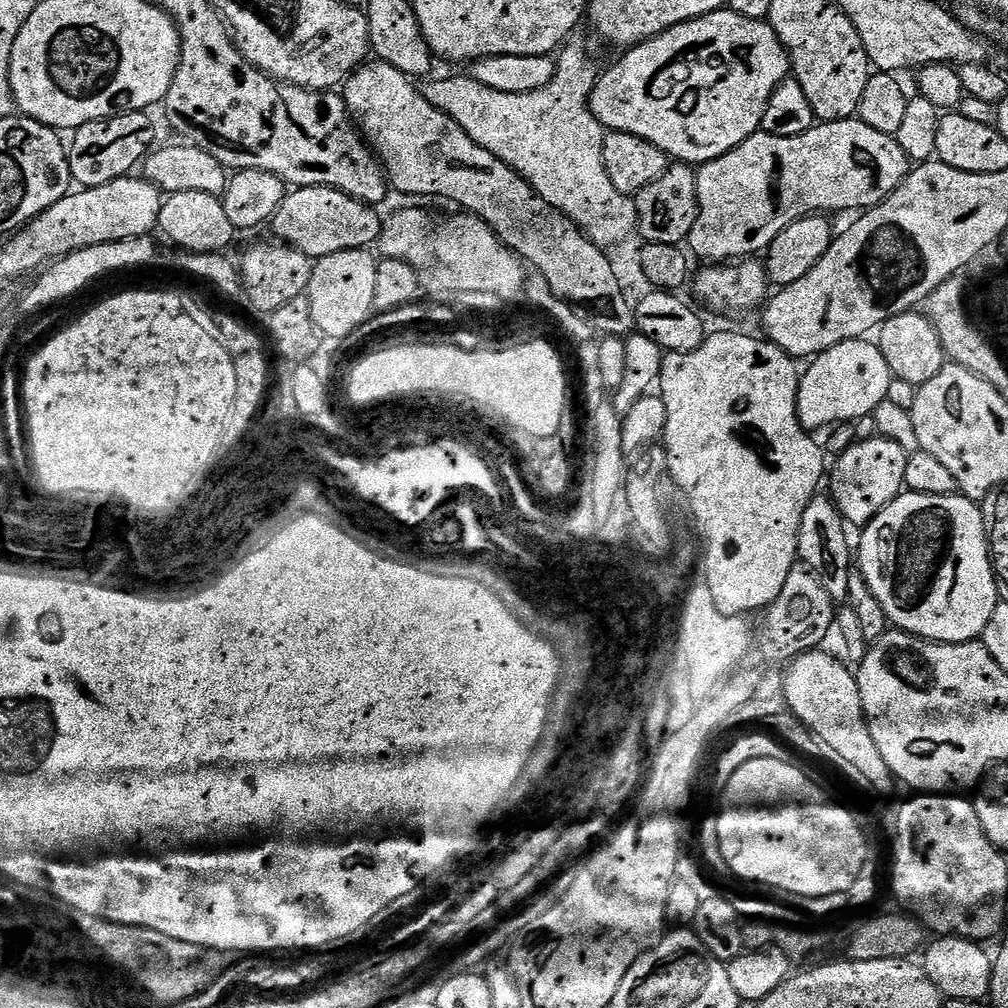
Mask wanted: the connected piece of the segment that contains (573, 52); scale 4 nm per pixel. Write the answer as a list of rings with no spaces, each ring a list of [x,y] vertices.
[[[581,34],[573,35],[571,39],[559,49],[558,59],[556,60],[556,77],[546,86],[542,86],[542,90],[534,90],[526,94],[506,94],[498,90],[490,90],[490,86],[482,86],[482,82],[473,80],[471,75],[464,74],[464,76],[448,76],[445,80],[429,79],[427,81],[429,84],[426,86],[423,85],[422,91],[426,102],[430,102],[430,106],[434,106],[438,110],[445,112],[450,118],[454,118],[454,122],[458,122],[458,126],[462,126],[462,130],[466,130],[468,137],[474,142],[478,142],[478,146],[482,146],[487,152],[494,154],[494,158],[498,158],[503,164],[509,164],[523,180],[528,182],[528,185],[531,186],[543,200],[550,202],[550,206],[557,208],[564,216],[569,216],[596,245],[605,250],[612,250],[615,244],[622,243],[631,232],[635,233],[637,231],[636,202],[633,197],[623,196],[621,192],[614,187],[614,182],[610,182],[610,174],[606,174],[606,162],[602,158],[602,146],[604,145],[606,129],[604,125],[598,122],[598,118],[594,118],[592,109],[588,107],[588,100],[592,97],[592,91],[594,90],[596,81],[600,78],[602,68],[601,65],[596,65],[595,58],[591,56],[592,48],[588,45],[587,38],[580,35]]]

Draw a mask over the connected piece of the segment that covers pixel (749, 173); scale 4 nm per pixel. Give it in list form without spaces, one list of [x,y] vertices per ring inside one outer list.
[[[859,118],[817,122],[806,134],[794,138],[782,138],[763,130],[755,132],[734,150],[699,165],[696,172],[698,218],[688,235],[687,247],[695,259],[697,256],[708,266],[755,257],[768,249],[786,226],[803,216],[848,212],[851,208],[867,210],[882,203],[907,178],[909,171],[908,155],[896,137],[866,126]]]

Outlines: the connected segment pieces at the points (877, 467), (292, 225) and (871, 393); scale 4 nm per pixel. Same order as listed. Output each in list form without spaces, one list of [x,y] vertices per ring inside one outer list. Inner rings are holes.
[[[879,434],[873,437],[873,440],[860,440],[850,445],[830,468],[830,499],[849,525],[870,523],[893,498],[905,491],[904,475],[909,453],[893,440],[886,440]]]
[[[297,188],[285,195],[282,206],[272,215],[271,228],[277,241],[319,258],[355,248],[371,249],[379,241],[382,217],[373,205],[350,198],[337,188]]]
[[[861,338],[842,342],[820,353],[809,363],[812,365],[808,369],[803,369],[796,399],[800,425],[815,430],[828,428],[831,424],[844,424],[847,420],[860,420],[863,416],[871,417],[876,407],[887,400],[890,382],[894,377],[879,347],[870,341]]]

